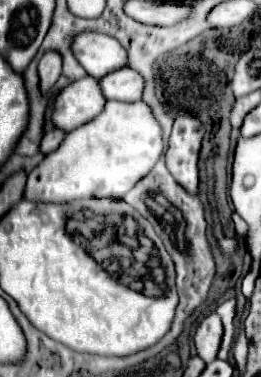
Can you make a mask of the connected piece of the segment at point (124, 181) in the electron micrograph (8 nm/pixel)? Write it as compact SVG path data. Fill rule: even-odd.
M108 100L106 110L98 118L90 120L74 132L68 132L60 148L52 154L46 154L46 158L28 174L24 198L34 204L68 204L90 196L122 200L146 174L152 172L152 168L164 152L164 146L166 144L162 138L162 126L146 102Z

